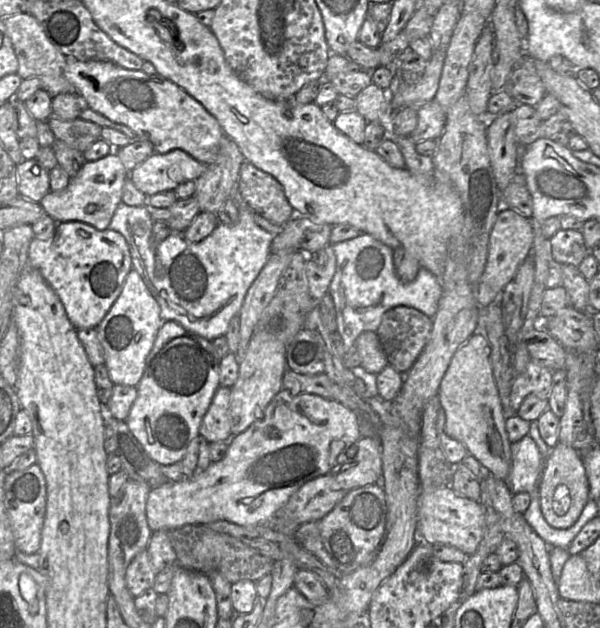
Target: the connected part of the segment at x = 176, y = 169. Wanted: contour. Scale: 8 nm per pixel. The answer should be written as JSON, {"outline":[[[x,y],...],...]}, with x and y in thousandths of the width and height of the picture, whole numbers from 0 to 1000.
{"outline":[[[287,239],[275,245],[255,244],[217,272],[225,298],[243,312],[290,303],[300,291],[327,287],[343,263],[305,239]]]}

